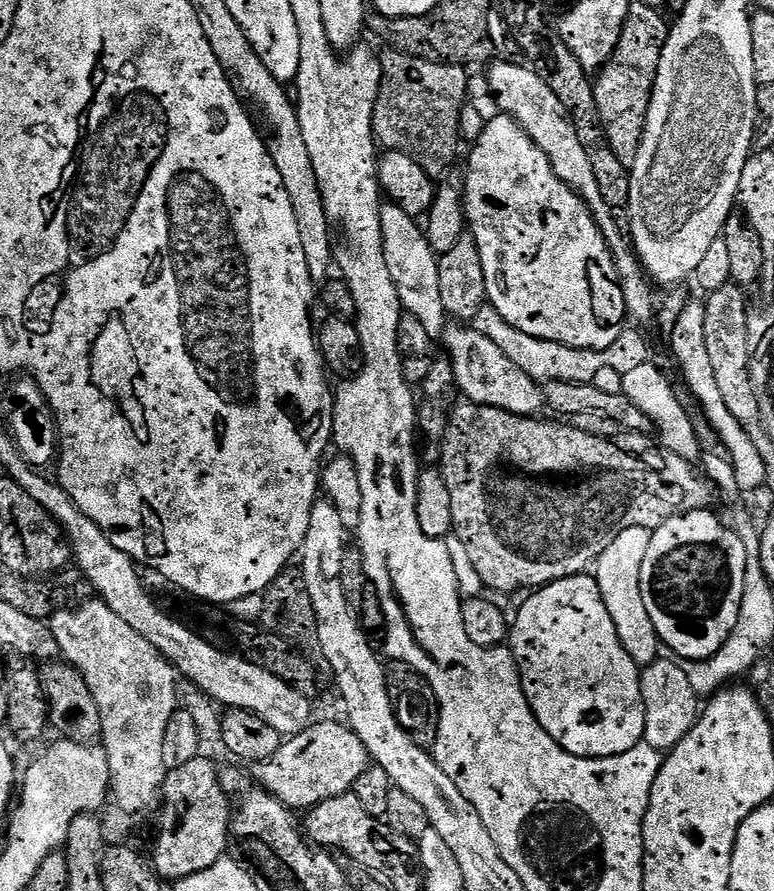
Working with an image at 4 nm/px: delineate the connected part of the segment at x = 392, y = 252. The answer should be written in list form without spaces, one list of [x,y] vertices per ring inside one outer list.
[[[385,203],[380,209],[384,253],[391,277],[400,295],[403,311],[431,330],[437,330],[446,321],[442,290],[440,289],[440,262],[430,246],[425,229],[418,225],[417,217],[406,214],[397,204]]]

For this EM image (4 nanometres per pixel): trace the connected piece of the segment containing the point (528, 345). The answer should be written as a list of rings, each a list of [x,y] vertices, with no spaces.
[[[486,306],[476,315],[475,323],[480,332],[486,334],[486,338],[490,338],[490,342],[494,342],[494,346],[498,346],[498,350],[502,350],[502,354],[506,354],[506,358],[510,358],[510,362],[514,362],[514,366],[518,366],[518,370],[530,374],[532,380],[544,384],[550,382],[590,384],[594,374],[598,374],[598,370],[602,370],[602,366],[618,368],[625,373],[634,370],[634,366],[643,364],[646,360],[646,356],[640,353],[644,344],[636,332],[625,331],[622,339],[613,344],[612,347],[606,348],[602,352],[591,352],[585,348],[571,348],[570,346],[562,346],[558,342],[550,342],[542,338],[534,338],[530,334],[522,334],[522,330],[510,326],[510,322],[506,322],[506,318],[499,316],[490,306]]]

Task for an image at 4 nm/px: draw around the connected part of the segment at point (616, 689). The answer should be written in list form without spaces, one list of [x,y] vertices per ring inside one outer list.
[[[581,574],[570,578],[562,578],[558,582],[547,584],[544,588],[533,591],[529,595],[528,601],[514,612],[514,619],[510,624],[510,651],[512,657],[516,659],[516,665],[520,671],[520,681],[524,687],[528,704],[532,707],[532,713],[536,716],[536,721],[544,727],[546,734],[550,734],[550,738],[554,738],[554,742],[558,742],[558,746],[562,746],[570,754],[593,758],[621,756],[644,740],[647,710],[644,707],[642,686],[640,685],[641,669],[632,661],[630,654],[626,654],[626,650],[618,638],[614,618],[610,616],[610,610],[607,609],[607,602],[604,600],[604,595],[600,591],[595,575]]]

